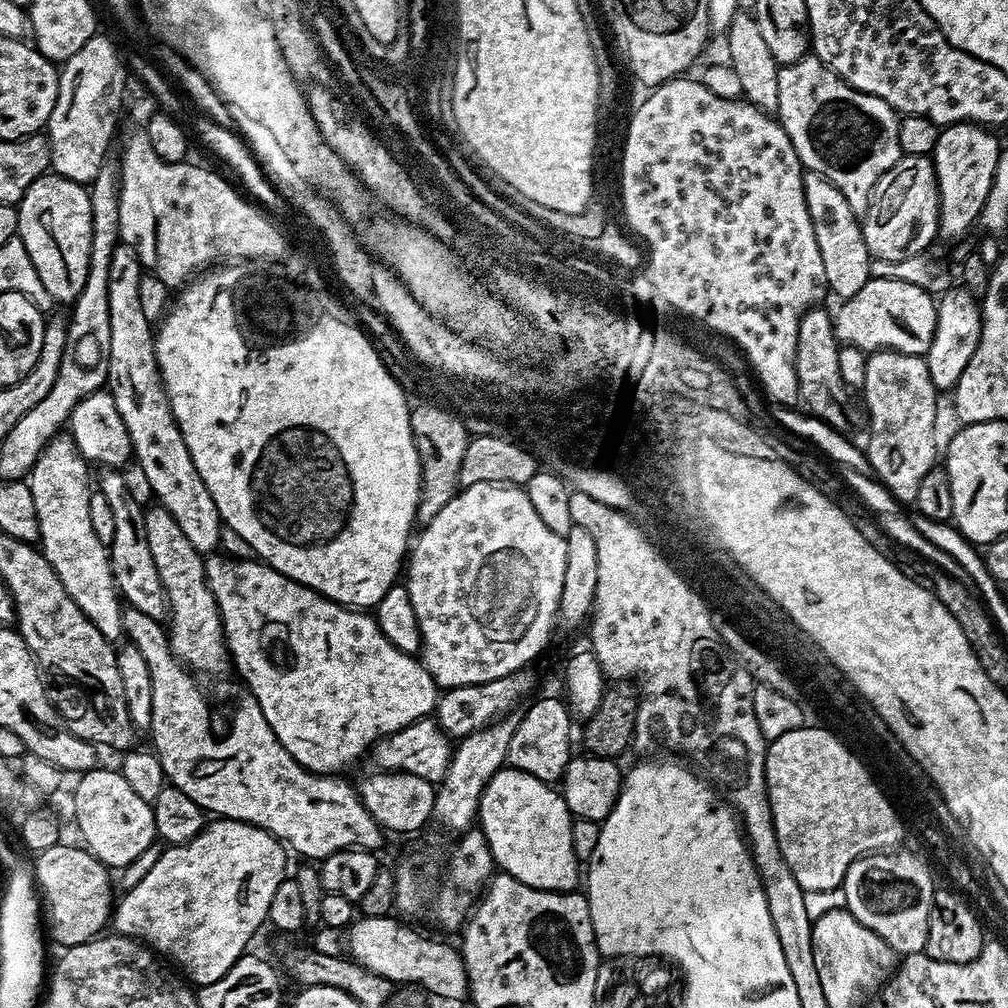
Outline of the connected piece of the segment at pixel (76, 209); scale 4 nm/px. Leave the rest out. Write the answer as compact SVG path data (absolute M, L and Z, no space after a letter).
M55 174L42 175L26 190L16 213L16 231L26 246L26 254L30 254L30 262L34 262L34 270L38 270L38 278L42 278L42 286L50 290L57 305L71 305L86 286L90 266L92 215L88 188Z

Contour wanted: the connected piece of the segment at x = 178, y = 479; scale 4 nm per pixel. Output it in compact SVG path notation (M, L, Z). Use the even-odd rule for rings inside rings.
M123 242L117 244L114 258L110 258L110 362L106 391L114 398L114 406L122 422L126 422L135 463L140 464L146 478L150 478L152 495L158 501L159 507L170 510L174 522L178 522L178 527L182 529L182 534L186 534L194 550L201 554L212 554L220 548L222 521L218 514L218 506L214 506L214 498L210 498L210 490L206 490L206 482L202 482L194 466L194 458L190 458L190 450L182 438L182 430L178 430L178 422L174 418L160 377L160 367L156 361L154 324L146 318L138 295L141 275L142 265L132 247Z

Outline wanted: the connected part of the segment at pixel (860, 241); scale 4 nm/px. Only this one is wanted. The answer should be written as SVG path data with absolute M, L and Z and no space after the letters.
M805 171L804 197L810 210L810 222L814 222L814 238L818 238L818 251L822 254L822 267L826 269L829 293L840 296L841 301L850 299L870 278L872 256L866 246L866 238L860 229L862 220L850 210L845 195L822 174Z

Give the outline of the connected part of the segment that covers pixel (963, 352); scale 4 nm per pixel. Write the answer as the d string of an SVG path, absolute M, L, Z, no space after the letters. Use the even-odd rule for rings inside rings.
M951 286L938 296L934 342L930 342L926 357L930 378L938 390L955 388L958 378L962 378L962 370L966 370L970 358L974 358L974 350L978 350L982 334L980 306L981 301L963 286Z

